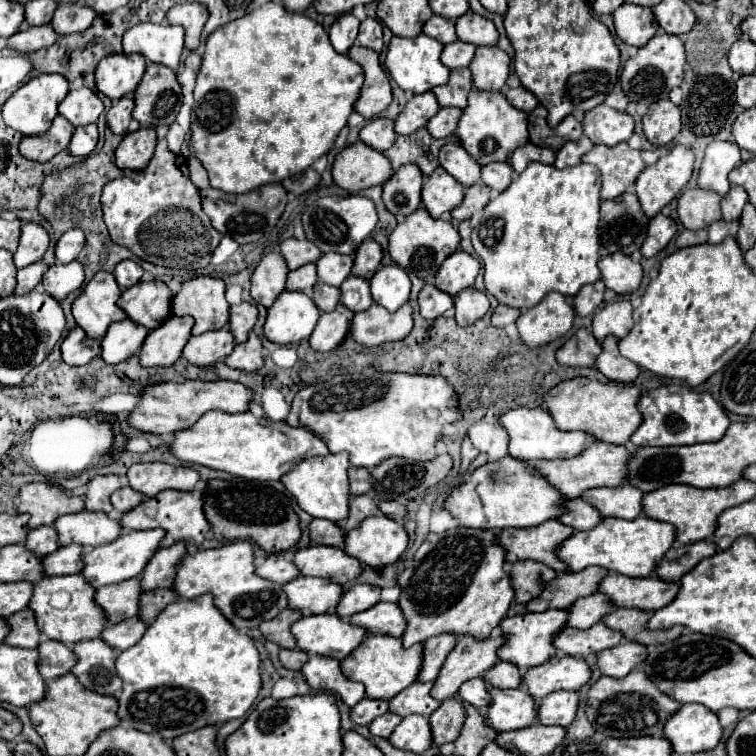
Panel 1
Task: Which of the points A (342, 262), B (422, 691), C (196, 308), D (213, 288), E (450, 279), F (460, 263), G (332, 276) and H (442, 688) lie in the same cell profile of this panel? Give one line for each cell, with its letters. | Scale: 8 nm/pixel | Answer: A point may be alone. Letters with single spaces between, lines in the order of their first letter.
A G
B
C D
E F
H

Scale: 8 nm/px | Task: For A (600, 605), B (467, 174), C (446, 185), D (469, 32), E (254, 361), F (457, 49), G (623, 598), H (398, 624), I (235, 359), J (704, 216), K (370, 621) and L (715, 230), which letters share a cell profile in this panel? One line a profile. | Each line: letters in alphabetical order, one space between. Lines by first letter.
A
B
C
D
E I
F
G
H K
J
L

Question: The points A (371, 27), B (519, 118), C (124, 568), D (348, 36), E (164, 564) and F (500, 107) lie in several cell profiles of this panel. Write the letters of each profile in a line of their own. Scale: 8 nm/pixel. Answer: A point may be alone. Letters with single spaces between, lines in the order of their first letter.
A
B F
C
D
E

